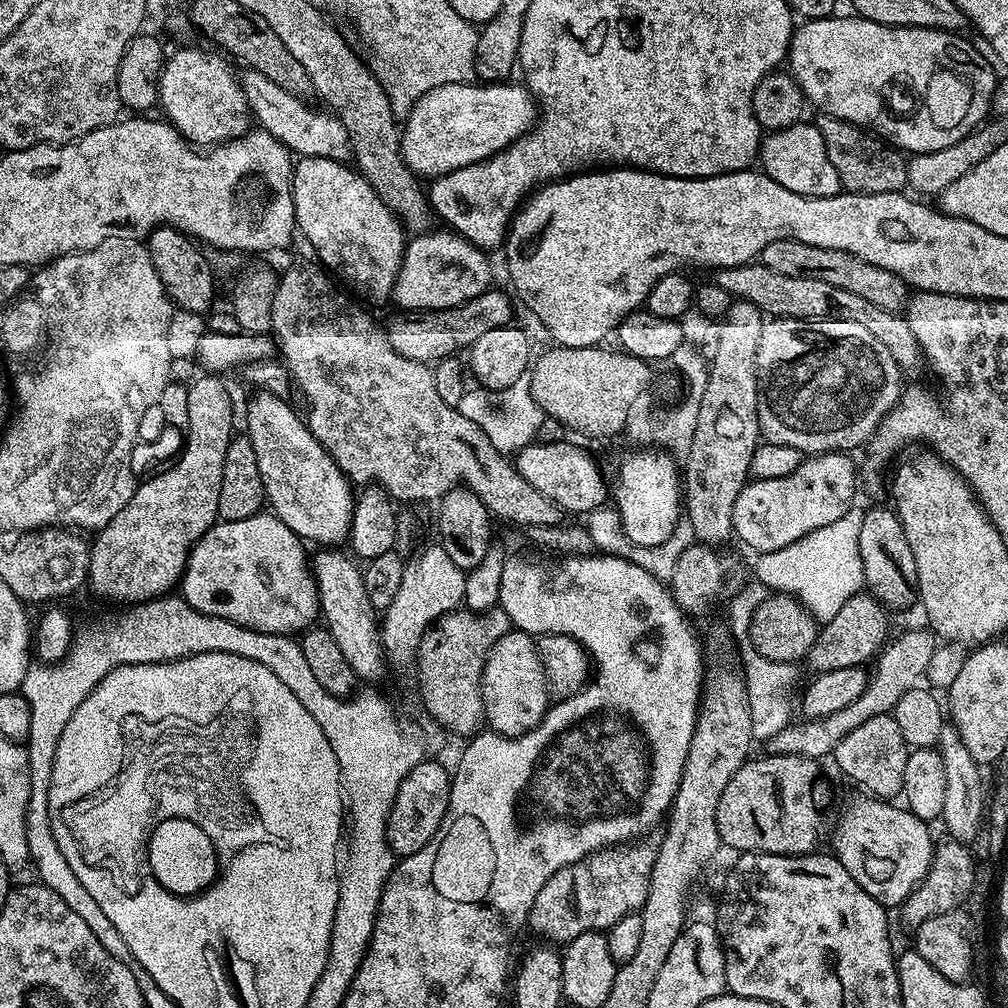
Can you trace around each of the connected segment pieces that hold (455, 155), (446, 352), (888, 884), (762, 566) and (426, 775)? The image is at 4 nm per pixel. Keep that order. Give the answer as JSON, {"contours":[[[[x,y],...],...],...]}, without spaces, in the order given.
{"contours":[[[[510,83],[447,84],[422,94],[409,108],[398,136],[407,168],[435,178],[487,160],[524,135],[538,119],[536,97],[522,85]]],[[[489,290],[483,292],[478,298],[466,301],[458,308],[446,308],[442,312],[425,311],[423,314],[408,314],[405,320],[396,320],[387,325],[388,341],[402,354],[411,360],[435,362],[451,356],[457,350],[467,349],[475,340],[482,338],[486,330],[501,328],[512,324],[512,300],[504,292]]],[[[860,794],[857,800],[849,802],[848,809],[841,814],[840,821],[836,824],[836,833],[832,836],[832,844],[836,847],[834,855],[842,862],[850,878],[854,878],[854,882],[858,882],[858,886],[862,886],[862,890],[866,890],[870,898],[874,898],[888,910],[899,909],[905,898],[926,878],[934,851],[934,836],[928,833],[929,825],[909,812],[907,807],[895,808],[892,804],[895,803],[884,798],[869,798]]],[[[853,506],[830,526],[814,530],[782,550],[762,552],[755,557],[755,579],[760,580],[776,594],[795,596],[817,621],[823,622],[834,618],[846,602],[865,587],[862,555],[859,554],[858,534],[861,533],[862,518],[865,509]]],[[[426,758],[398,786],[398,794],[394,798],[394,806],[388,819],[388,844],[397,857],[403,858],[422,850],[430,838],[442,826],[442,818],[450,802],[452,781],[449,769],[444,769],[436,758]]]]}

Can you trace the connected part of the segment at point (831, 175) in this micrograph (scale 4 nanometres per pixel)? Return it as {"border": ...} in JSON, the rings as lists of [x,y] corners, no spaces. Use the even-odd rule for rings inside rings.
{"border":[[[812,122],[767,133],[760,145],[758,164],[767,176],[778,182],[778,186],[786,186],[786,190],[794,190],[794,194],[826,198],[836,196],[842,190],[838,170],[834,170],[830,154],[826,154],[826,142],[822,142],[822,134]]]}

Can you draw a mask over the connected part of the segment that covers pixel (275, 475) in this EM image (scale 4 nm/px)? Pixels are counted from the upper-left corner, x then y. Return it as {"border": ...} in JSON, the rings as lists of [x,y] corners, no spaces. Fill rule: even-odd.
{"border":[[[263,390],[254,395],[246,408],[246,435],[257,455],[258,470],[262,475],[265,499],[273,515],[286,523],[296,536],[311,543],[316,542],[326,548],[343,545],[352,525],[355,493],[351,481],[340,467],[333,462],[327,450],[314,438],[307,423],[292,410],[281,396]]]}

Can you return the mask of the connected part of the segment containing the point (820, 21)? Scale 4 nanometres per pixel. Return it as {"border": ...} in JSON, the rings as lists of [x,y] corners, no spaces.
{"border":[[[855,14],[840,15],[804,20],[792,34],[786,64],[811,107],[813,104],[823,115],[857,124],[908,154],[946,150],[989,119],[998,76],[988,65],[989,57],[963,40],[963,35],[937,28],[886,26]]]}

